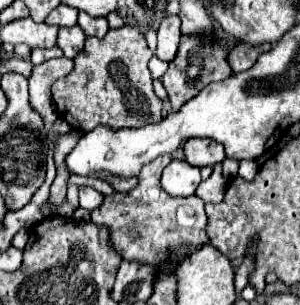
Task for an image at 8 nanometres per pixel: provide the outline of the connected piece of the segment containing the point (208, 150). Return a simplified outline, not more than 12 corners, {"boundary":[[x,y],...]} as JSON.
{"boundary":[[188,139],[184,155],[190,165],[224,161],[224,147],[212,139]]}

